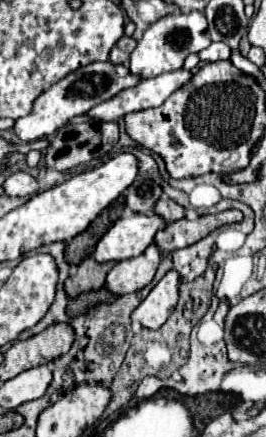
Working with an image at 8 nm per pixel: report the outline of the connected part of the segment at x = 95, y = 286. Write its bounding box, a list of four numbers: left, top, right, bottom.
[65,258,113,298]

